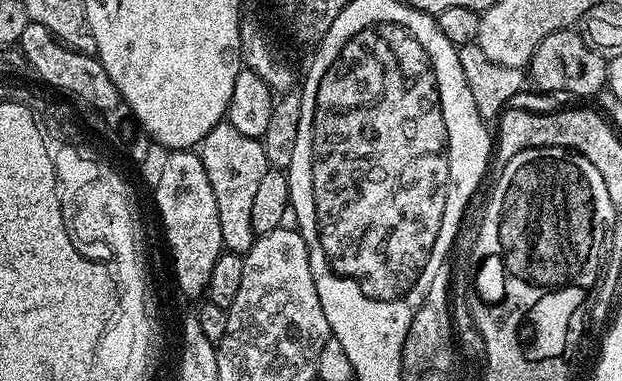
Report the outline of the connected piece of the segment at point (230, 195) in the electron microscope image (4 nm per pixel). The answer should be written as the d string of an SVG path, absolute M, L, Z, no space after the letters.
M229 122L218 123L205 136L197 148L205 173L209 173L209 185L213 185L213 197L217 197L217 217L221 221L221 237L226 250L246 255L257 238L253 229L253 200L261 177L269 170L262 142L245 137L233 129Z

